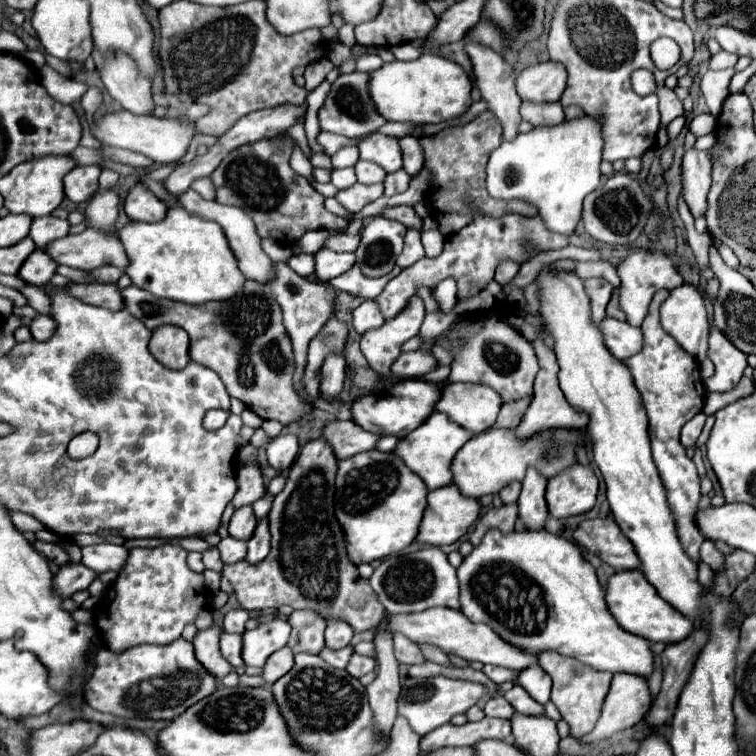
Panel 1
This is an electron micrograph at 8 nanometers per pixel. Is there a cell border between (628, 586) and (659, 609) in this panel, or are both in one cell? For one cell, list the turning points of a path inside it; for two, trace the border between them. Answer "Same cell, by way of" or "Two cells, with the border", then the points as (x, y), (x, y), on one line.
Same cell, by way of (637, 608)

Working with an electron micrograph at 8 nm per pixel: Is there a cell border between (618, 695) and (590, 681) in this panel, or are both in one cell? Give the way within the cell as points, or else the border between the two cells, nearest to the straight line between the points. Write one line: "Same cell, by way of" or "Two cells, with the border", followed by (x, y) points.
Two cells, with the border (579, 739), (589, 735), (589, 732), (595, 729), (614, 675)

